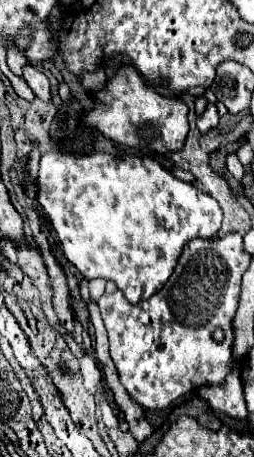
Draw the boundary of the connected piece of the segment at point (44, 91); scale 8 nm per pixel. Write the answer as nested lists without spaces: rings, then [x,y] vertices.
[[[27,64],[23,67],[23,80],[27,83],[29,88],[35,92],[35,96],[42,101],[51,102],[50,82],[49,79],[41,70],[37,70],[35,66]]]

